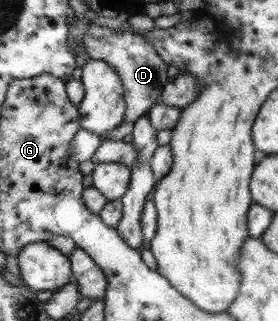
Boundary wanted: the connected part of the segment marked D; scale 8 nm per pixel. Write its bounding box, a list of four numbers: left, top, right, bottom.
[83,22,170,122]

